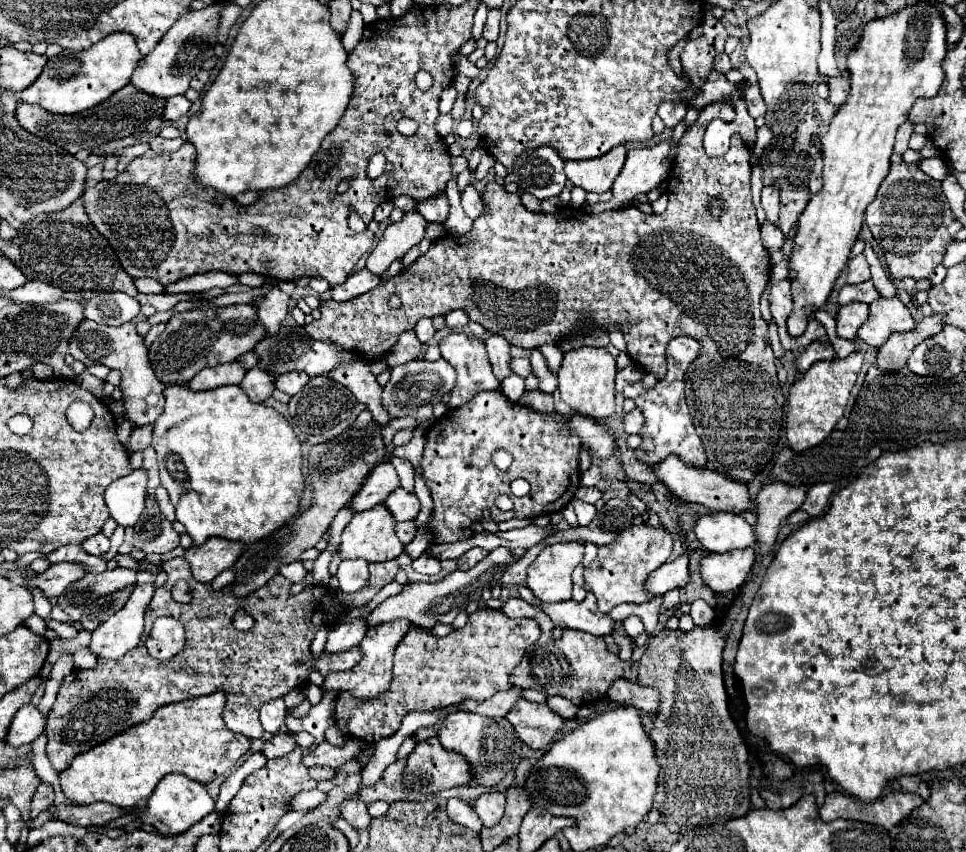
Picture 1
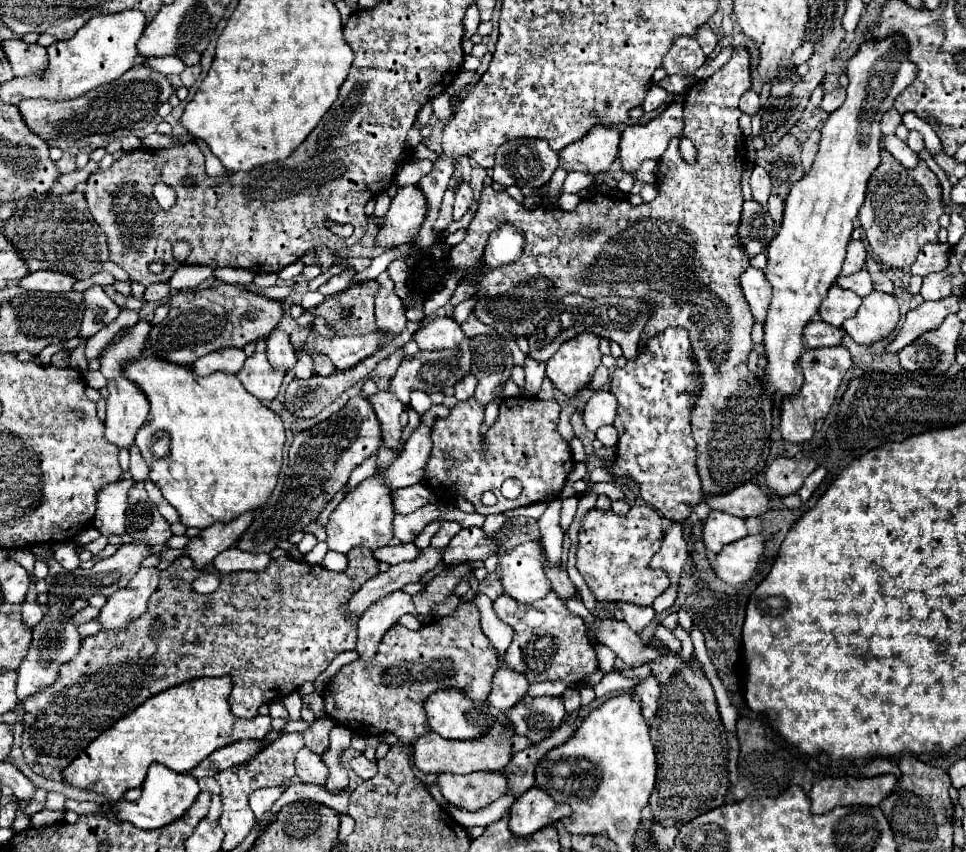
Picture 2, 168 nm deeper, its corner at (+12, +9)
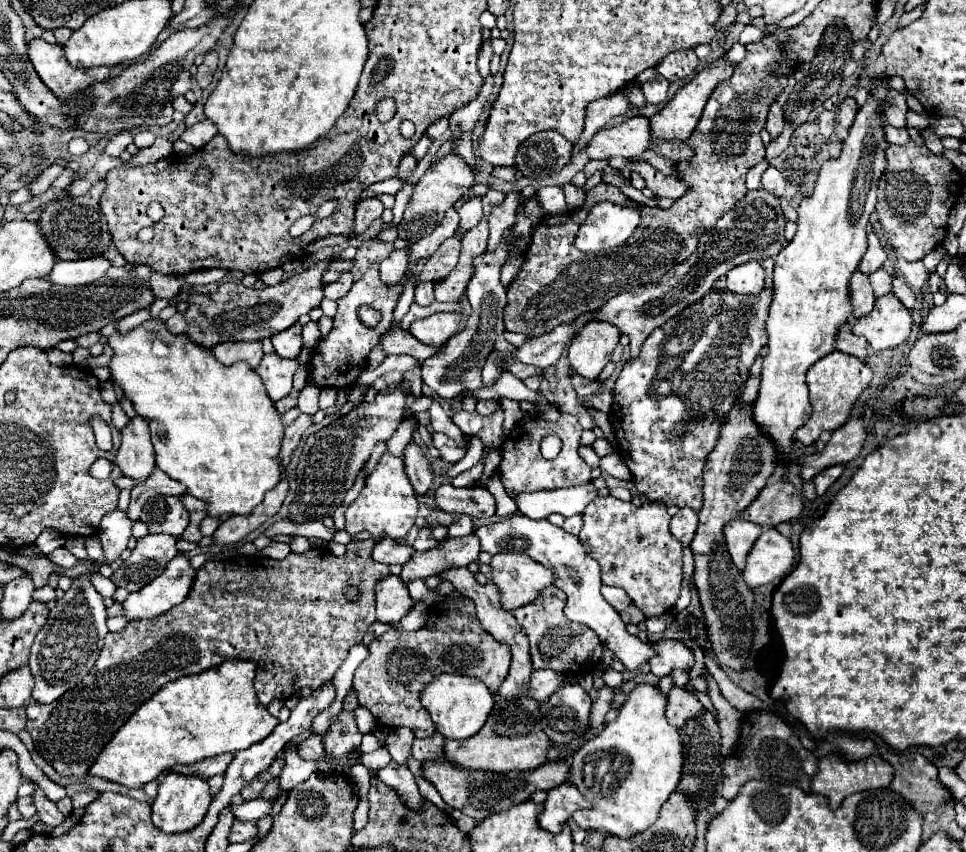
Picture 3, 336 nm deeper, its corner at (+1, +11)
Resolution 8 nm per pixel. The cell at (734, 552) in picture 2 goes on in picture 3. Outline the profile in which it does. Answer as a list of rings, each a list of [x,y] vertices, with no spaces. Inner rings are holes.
[[[767,529],[761,533],[747,557],[743,579],[749,587],[761,587],[789,575],[793,565],[795,551],[791,541],[777,529]]]

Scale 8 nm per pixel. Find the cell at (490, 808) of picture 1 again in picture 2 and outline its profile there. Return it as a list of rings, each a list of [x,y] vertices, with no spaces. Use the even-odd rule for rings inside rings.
[[[468,773],[468,775],[438,775],[438,787],[446,801],[478,811],[506,793],[506,777],[502,773]]]

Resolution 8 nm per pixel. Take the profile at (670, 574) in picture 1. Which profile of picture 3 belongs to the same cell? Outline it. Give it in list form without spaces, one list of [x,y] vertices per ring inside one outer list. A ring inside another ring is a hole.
[[[689,507],[679,509],[679,513],[671,519],[673,537],[677,537],[683,545],[689,545],[693,541],[693,535],[695,535],[697,521],[699,521],[699,517],[693,509],[689,509]]]

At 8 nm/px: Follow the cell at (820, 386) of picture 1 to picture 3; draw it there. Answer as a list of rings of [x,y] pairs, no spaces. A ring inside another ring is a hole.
[[[833,351],[833,353],[825,355],[823,359],[819,359],[807,373],[809,401],[811,401],[811,407],[813,407],[813,415],[795,433],[795,439],[801,441],[803,445],[813,445],[819,439],[821,431],[839,429],[849,419],[855,401],[859,399],[863,389],[867,389],[871,379],[873,379],[873,373],[871,373],[869,365],[859,361],[859,359],[855,359],[855,357],[851,357],[851,355],[847,355],[847,353]]]

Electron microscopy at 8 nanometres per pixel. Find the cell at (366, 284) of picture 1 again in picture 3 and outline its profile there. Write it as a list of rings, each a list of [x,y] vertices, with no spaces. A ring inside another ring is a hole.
[[[341,273],[339,281],[325,285],[325,297],[337,301],[337,299],[341,299],[343,295],[349,293],[351,285],[353,285],[353,275],[351,275],[351,273]]]

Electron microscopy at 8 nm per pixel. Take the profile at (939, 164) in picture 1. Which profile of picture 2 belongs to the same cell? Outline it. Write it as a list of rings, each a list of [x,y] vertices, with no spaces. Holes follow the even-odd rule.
[[[896,135],[884,137],[882,143],[884,143],[884,149],[888,149],[904,167],[914,167],[914,165],[918,165],[918,161],[920,161],[918,153],[914,153],[914,151],[912,151],[904,141],[900,141]]]

